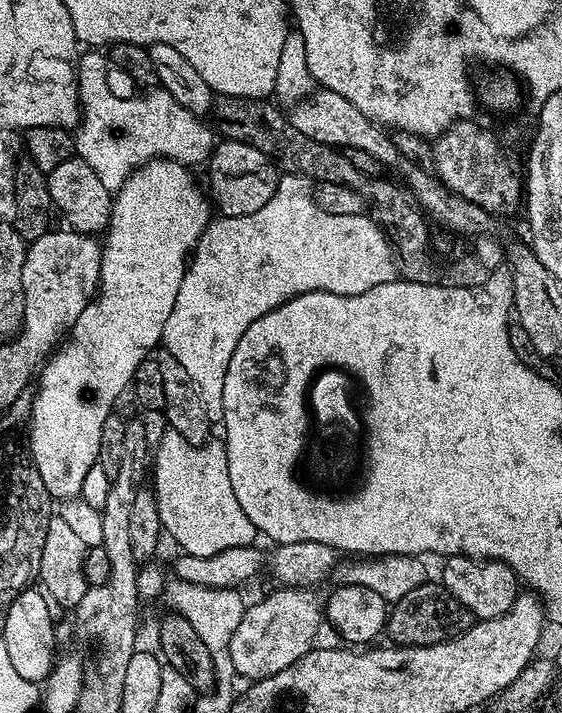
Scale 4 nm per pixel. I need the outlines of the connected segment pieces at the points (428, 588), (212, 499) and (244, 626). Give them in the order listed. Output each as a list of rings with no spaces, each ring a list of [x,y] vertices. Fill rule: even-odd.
[[[429,582],[418,586],[418,590],[410,590],[406,598],[395,601],[391,605],[386,625],[386,636],[396,646],[413,648],[414,646],[430,646],[440,644],[443,640],[453,640],[468,631],[474,623],[471,612],[465,610],[462,602],[454,598],[439,583]]]
[[[165,427],[163,431],[156,448],[154,485],[163,531],[176,539],[181,553],[194,556],[210,556],[231,547],[251,545],[258,533],[242,506],[238,506],[238,498],[234,498],[223,443],[191,444],[178,430]]]
[[[280,586],[277,592],[261,598],[257,604],[249,603],[242,614],[242,622],[230,641],[230,659],[234,664],[237,677],[255,682],[294,666],[298,658],[312,651],[317,643],[316,635],[320,632],[320,623],[326,620],[326,608],[315,596],[315,591],[308,588]]]

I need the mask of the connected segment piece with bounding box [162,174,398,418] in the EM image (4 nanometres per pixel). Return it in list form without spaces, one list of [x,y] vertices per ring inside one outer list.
[[[291,174],[285,175],[279,181],[276,193],[270,198],[270,202],[267,202],[266,206],[263,206],[262,210],[258,210],[256,214],[246,214],[245,217],[228,217],[220,214],[212,219],[206,226],[202,238],[196,243],[196,247],[188,262],[188,268],[182,278],[182,286],[178,286],[178,298],[174,301],[174,310],[170,310],[170,318],[166,318],[162,348],[163,351],[174,354],[174,358],[178,358],[182,370],[186,370],[186,374],[190,374],[194,386],[200,392],[200,401],[202,406],[206,406],[206,414],[209,418],[223,417],[222,398],[224,397],[223,388],[226,366],[230,366],[230,358],[234,354],[234,346],[238,346],[242,334],[246,334],[246,330],[250,330],[250,326],[254,322],[258,322],[258,318],[262,318],[262,314],[270,314],[270,310],[287,304],[295,296],[301,296],[307,292],[329,292],[330,294],[342,294],[343,296],[357,296],[358,294],[366,294],[366,290],[374,290],[374,286],[382,286],[386,282],[397,279],[398,257],[384,229],[376,223],[375,219],[369,218],[364,214],[350,217],[328,214],[319,208],[310,192],[307,192],[300,184],[303,183],[297,177]]]

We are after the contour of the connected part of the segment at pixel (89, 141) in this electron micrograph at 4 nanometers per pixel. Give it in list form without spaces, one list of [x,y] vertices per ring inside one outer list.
[[[88,50],[76,64],[76,81],[80,87],[80,122],[74,132],[74,152],[98,174],[102,186],[110,193],[120,191],[134,169],[147,161],[165,158],[185,166],[205,163],[216,145],[213,129],[181,106],[163,90],[152,90],[142,98],[115,96],[108,85],[110,64],[105,53]]]

